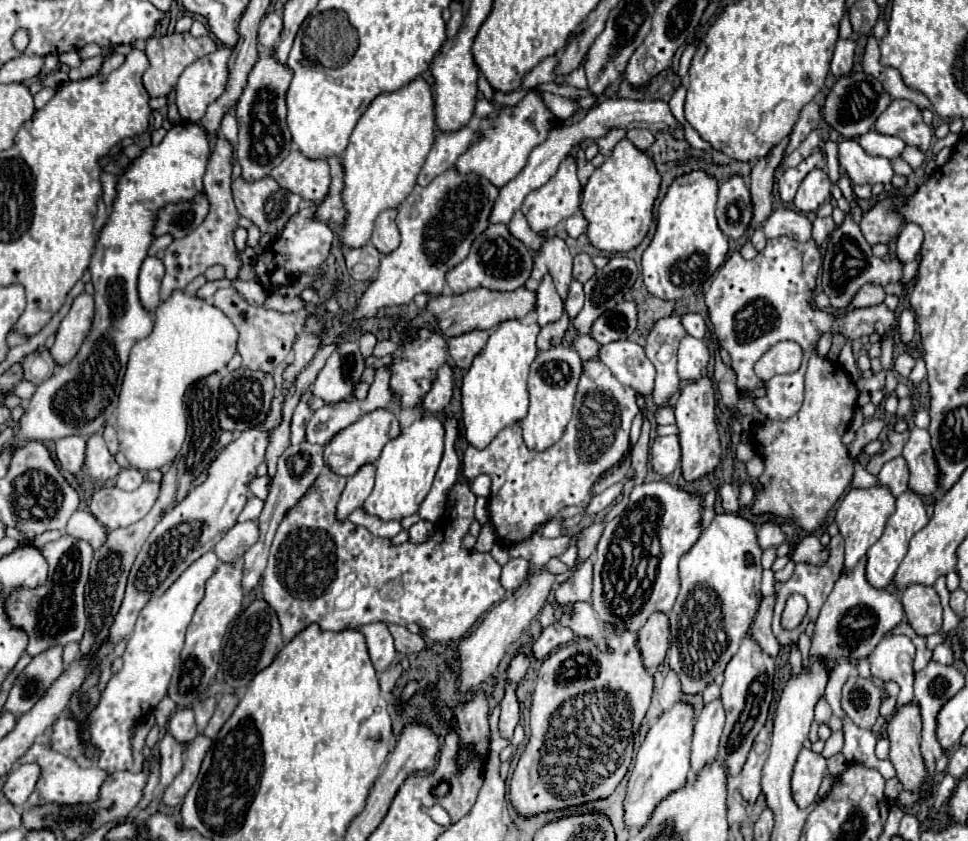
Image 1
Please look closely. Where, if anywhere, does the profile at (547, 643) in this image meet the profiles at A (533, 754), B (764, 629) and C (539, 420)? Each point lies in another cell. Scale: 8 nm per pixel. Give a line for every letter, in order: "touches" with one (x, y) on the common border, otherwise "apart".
A: touches (558, 647)
B: apart
C: apart

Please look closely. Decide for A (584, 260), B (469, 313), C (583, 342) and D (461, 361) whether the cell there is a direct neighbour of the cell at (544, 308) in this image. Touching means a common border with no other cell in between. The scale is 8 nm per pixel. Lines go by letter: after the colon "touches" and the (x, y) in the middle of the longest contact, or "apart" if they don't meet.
A: apart
B: touches (535, 300)
C: apart
D: apart

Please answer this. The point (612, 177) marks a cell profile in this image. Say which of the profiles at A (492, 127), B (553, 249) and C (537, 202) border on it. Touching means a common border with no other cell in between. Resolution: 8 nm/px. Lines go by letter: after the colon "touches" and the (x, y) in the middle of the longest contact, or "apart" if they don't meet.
A: apart
B: apart
C: touches (580, 201)

